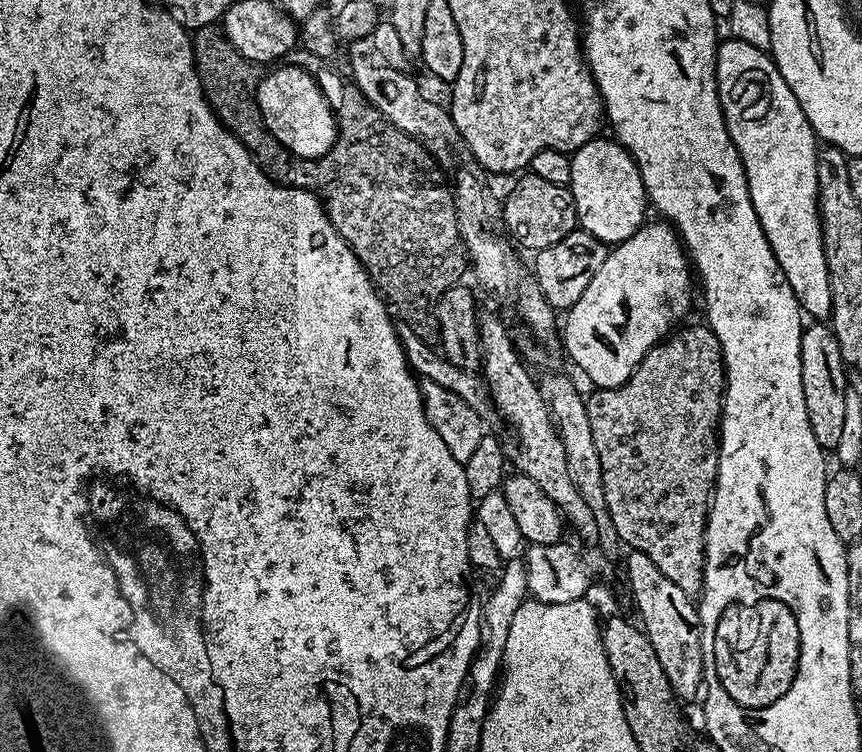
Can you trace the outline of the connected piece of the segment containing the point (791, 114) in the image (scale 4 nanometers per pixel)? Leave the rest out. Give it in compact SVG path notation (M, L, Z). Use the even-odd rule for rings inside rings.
M733 38L725 39L719 41L716 49L716 85L720 105L724 111L726 130L746 170L754 214L758 214L758 222L770 242L770 250L774 250L774 258L778 258L778 266L782 266L782 274L786 274L786 282L790 282L790 290L794 290L801 309L807 315L809 312L812 318L831 317L830 278L820 229L820 199L816 169L818 137L808 125L808 119L798 98L794 98L790 86L786 86L771 55L748 42Z

